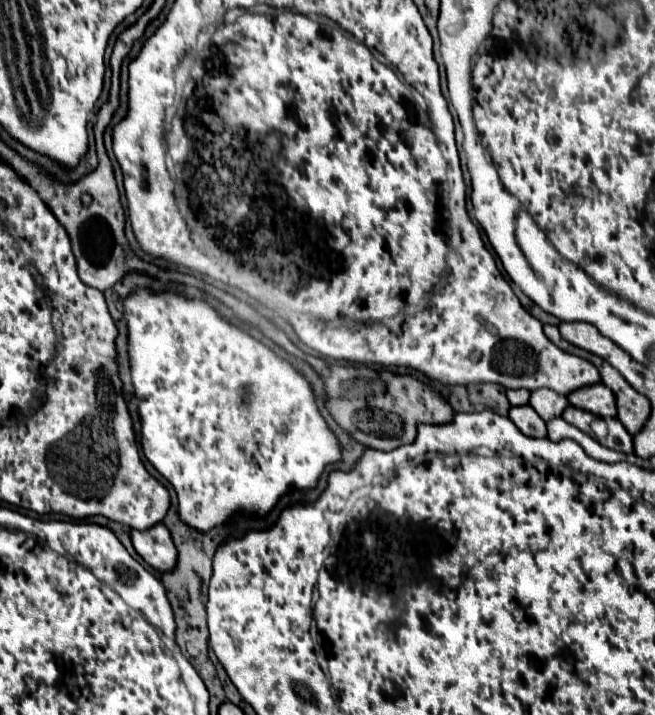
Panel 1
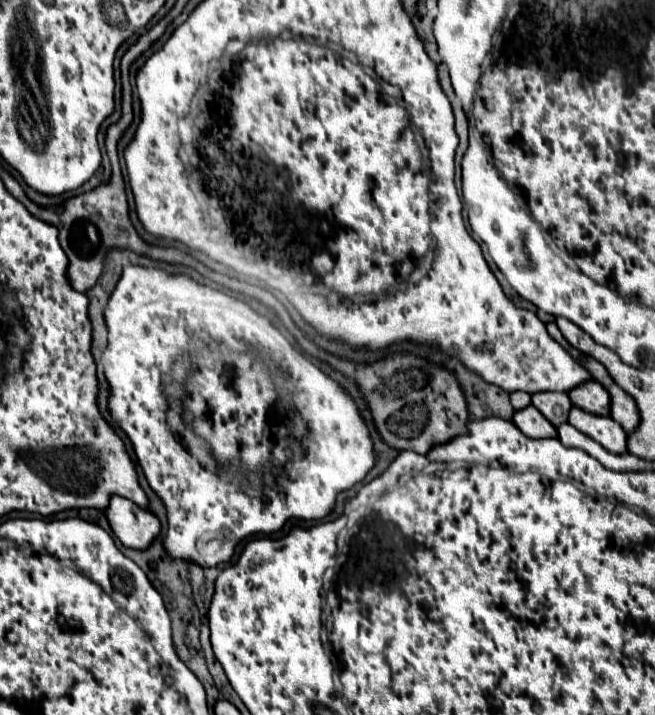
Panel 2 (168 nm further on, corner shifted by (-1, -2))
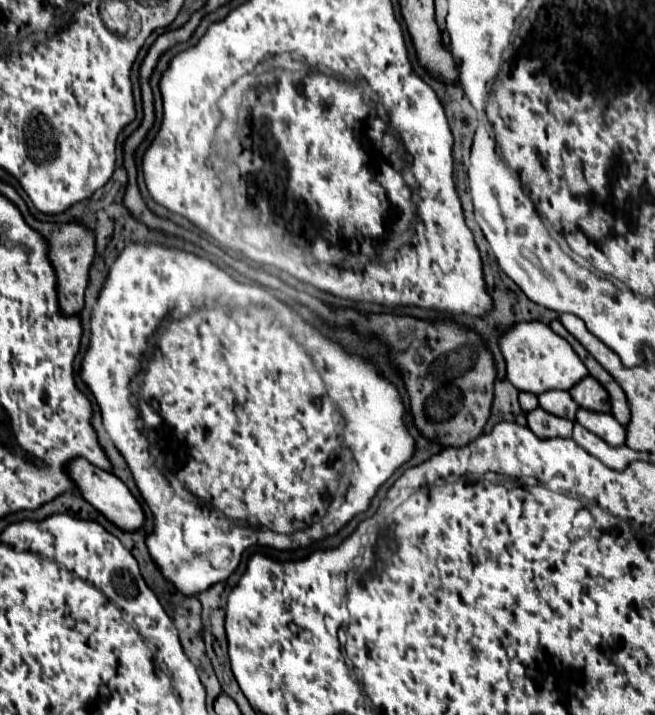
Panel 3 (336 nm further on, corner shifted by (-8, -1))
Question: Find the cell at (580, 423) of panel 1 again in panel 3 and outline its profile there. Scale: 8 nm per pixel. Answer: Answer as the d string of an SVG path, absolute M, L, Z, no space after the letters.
M578 409L576 421L584 425L588 431L610 443L612 447L620 447L626 441L626 429L614 419L614 415L608 413L596 413L588 409Z

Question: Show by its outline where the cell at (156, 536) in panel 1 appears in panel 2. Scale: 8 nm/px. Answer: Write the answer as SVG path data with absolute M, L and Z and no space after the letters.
M111 496L109 506L103 512L111 524L111 530L127 548L147 548L161 530L159 520L151 512L139 508L123 496Z

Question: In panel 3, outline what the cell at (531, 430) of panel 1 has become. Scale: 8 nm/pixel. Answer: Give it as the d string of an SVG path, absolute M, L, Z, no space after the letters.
M540 407L530 411L526 415L526 419L528 419L528 427L532 429L532 433L542 437L542 439L570 437L572 435L572 421L556 417L556 415L550 415L550 413L542 411Z

